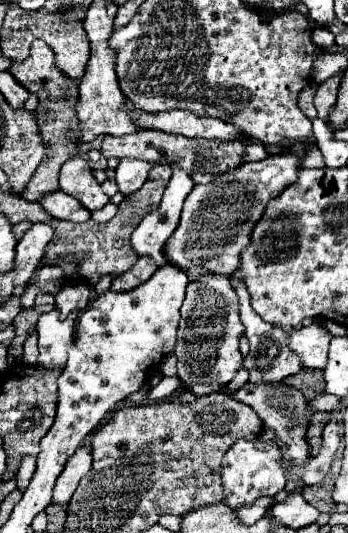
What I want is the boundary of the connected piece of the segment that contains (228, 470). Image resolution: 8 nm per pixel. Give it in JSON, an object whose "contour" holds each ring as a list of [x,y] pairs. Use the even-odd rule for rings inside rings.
{"contour":[[[262,439],[236,441],[236,445],[224,455],[222,461],[222,485],[224,485],[224,503],[232,509],[252,503],[258,497],[274,497],[286,485],[284,469],[278,465],[278,447]]]}

